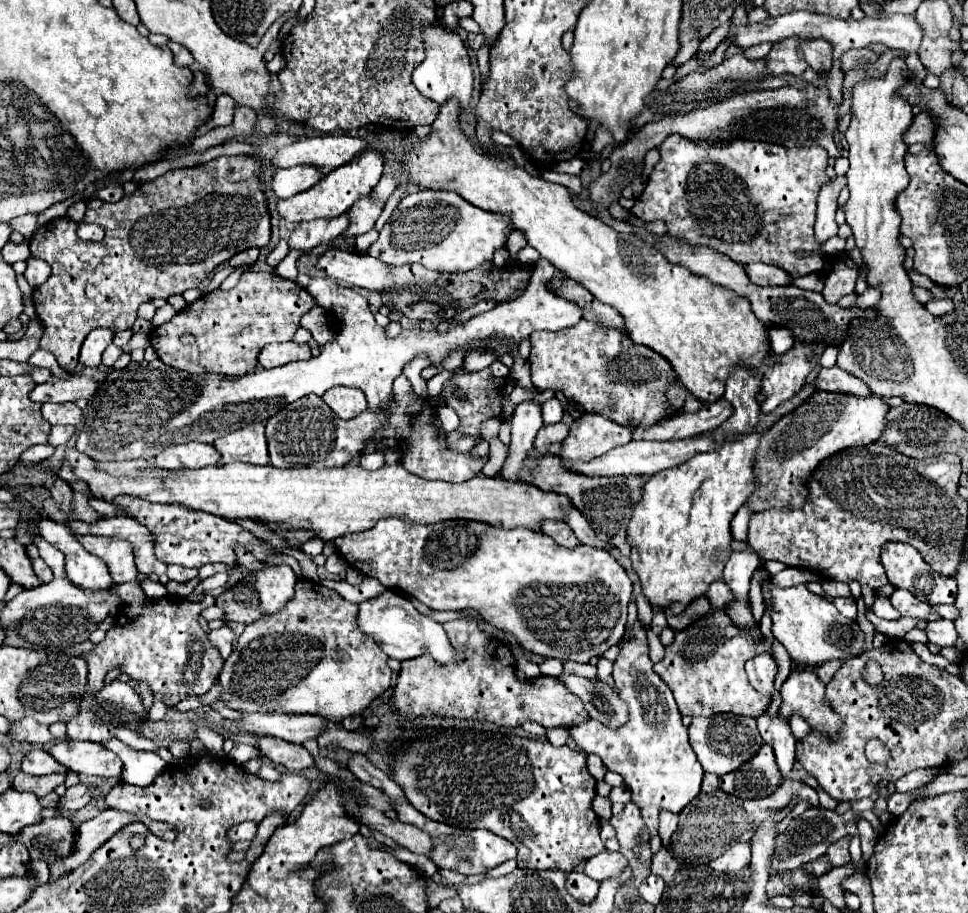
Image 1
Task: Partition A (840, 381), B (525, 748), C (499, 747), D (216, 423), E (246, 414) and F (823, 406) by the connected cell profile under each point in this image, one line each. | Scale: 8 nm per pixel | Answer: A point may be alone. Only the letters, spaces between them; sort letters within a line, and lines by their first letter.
A
B C
D E
F

